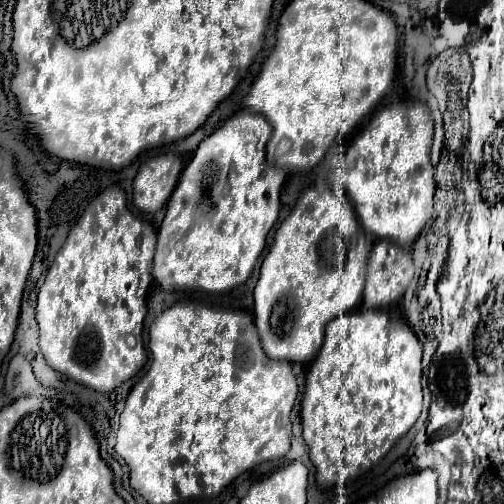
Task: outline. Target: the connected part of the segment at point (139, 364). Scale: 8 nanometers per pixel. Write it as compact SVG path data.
M119 187L105 189L87 205L83 217L71 227L69 237L49 267L45 283L37 295L39 345L47 363L55 371L95 391L113 391L143 369L147 363L147 353L141 331L147 313L145 301L151 287L151 259L155 253L155 241L155 227L137 219L127 209L125 193Z

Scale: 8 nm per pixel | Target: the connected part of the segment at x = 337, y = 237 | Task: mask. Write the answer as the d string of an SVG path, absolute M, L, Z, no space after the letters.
M309 189L305 191L295 209L291 211L291 215L281 223L281 227L277 229L275 233L275 241L273 241L273 247L269 249L269 253L265 255L263 259L263 265L261 265L261 275L259 275L259 281L255 285L255 325L257 325L257 331L259 331L259 337L261 337L261 343L263 343L263 351L271 357L271 359L287 359L287 361L293 361L293 363L309 363L317 357L319 349L321 349L321 343L325 339L325 327L339 315L351 311L357 307L359 299L361 299L361 291L363 291L363 285L365 285L365 267L367 267L367 255L369 255L369 247L367 247L367 239L361 231L361 225L357 223L357 217L355 217L355 211L351 207L351 203L345 199L345 197L339 197L335 195L331 189Z

